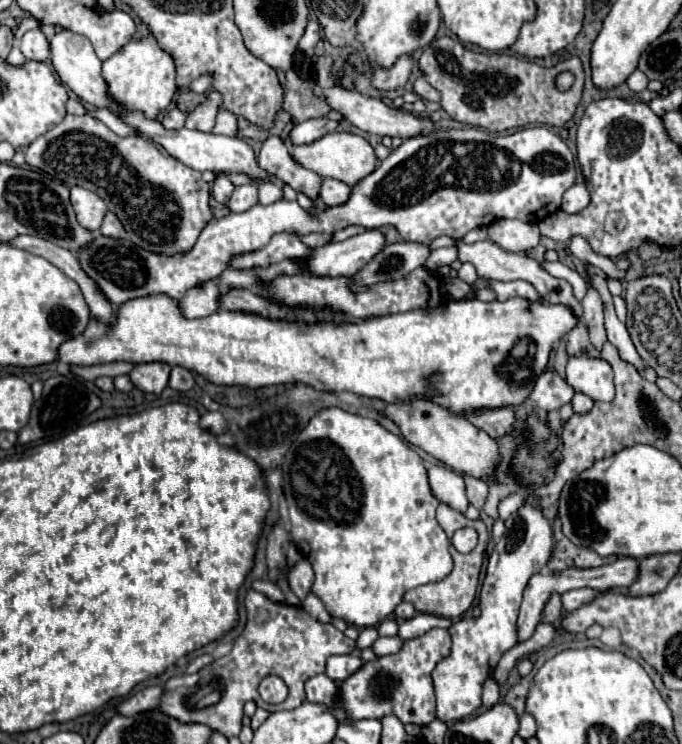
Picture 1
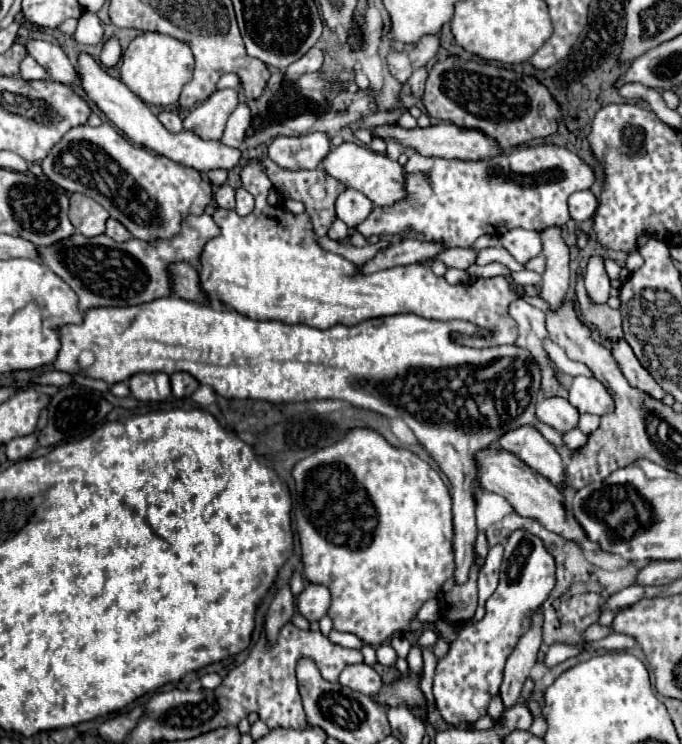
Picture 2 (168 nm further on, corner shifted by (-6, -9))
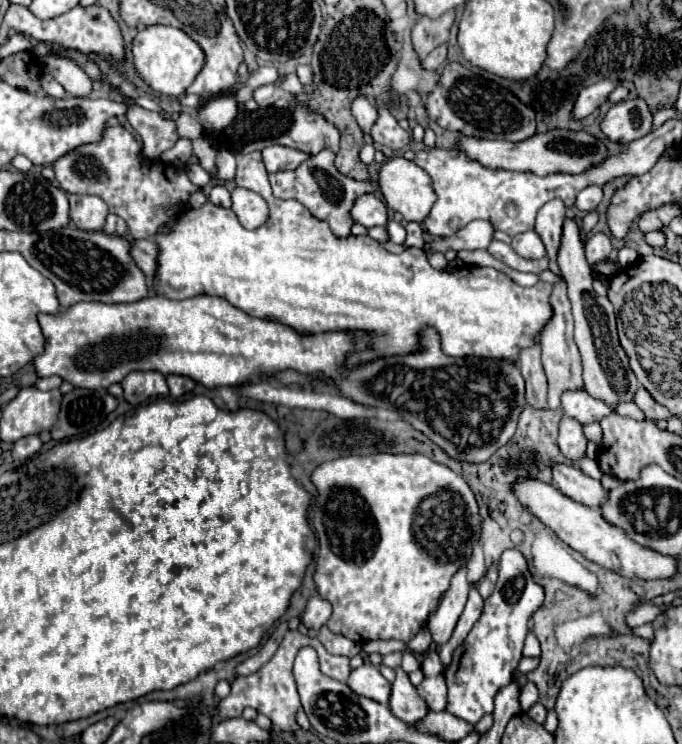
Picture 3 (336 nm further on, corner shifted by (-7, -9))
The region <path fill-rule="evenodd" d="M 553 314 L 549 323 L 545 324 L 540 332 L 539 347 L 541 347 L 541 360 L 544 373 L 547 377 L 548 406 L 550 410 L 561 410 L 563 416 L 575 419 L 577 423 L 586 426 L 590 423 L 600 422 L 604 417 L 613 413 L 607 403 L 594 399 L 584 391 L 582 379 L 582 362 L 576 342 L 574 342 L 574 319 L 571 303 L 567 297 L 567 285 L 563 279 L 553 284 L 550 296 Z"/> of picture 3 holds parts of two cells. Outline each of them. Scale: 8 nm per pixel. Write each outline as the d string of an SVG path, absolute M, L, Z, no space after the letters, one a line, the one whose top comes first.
M563 279L553 284L550 296L553 314L549 323L545 324L540 332L539 347L541 347L541 360L544 373L547 377L548 406L550 410L561 410L561 396L565 391L577 391L584 386L582 379L582 362L576 342L574 342L574 319L571 310L571 303L567 297L567 285Z
M583 388L577 391L565 391L562 394L561 411L563 416L575 419L583 426L600 422L613 413L607 403L594 399Z

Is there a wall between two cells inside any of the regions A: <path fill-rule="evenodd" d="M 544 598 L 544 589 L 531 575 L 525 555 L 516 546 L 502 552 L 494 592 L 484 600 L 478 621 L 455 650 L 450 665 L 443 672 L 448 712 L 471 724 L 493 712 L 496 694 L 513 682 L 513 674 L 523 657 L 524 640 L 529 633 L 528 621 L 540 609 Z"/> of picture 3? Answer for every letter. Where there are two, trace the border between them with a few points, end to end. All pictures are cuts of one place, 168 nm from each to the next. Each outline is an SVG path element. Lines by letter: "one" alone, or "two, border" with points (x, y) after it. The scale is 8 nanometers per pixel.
A: one

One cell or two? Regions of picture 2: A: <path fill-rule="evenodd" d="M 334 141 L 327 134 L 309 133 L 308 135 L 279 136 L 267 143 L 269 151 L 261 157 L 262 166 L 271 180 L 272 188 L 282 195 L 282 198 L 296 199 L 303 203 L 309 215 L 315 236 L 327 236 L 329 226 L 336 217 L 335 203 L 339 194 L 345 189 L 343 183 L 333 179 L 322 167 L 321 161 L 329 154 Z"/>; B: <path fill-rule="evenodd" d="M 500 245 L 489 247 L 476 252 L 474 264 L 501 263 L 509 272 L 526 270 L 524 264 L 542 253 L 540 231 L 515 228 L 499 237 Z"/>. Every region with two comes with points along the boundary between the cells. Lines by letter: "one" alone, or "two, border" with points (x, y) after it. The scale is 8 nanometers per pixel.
A: two, border (265, 154), (280, 166), (290, 170), (298, 168), (310, 169), (319, 166)
B: two, border (499, 245), (511, 255), (523, 264)

